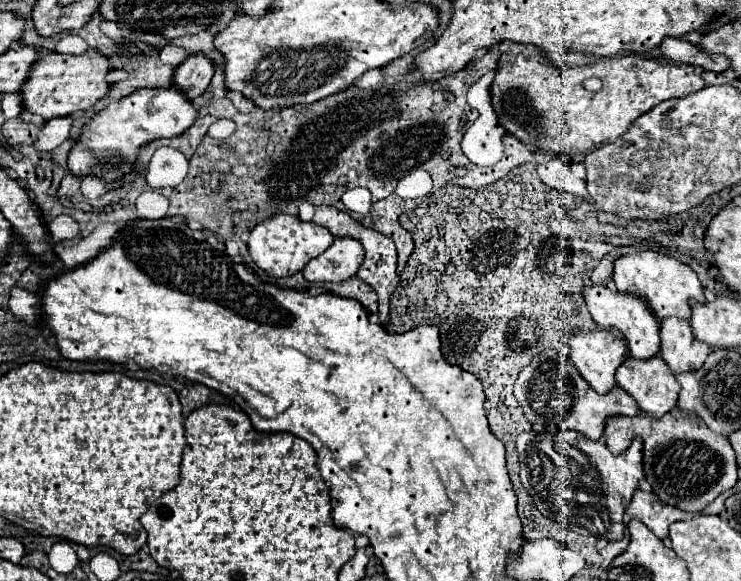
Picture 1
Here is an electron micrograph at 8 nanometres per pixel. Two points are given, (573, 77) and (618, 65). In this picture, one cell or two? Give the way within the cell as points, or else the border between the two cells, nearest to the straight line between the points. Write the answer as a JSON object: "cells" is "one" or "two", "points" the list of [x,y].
{"cells":"one","points":[[608,71]]}

